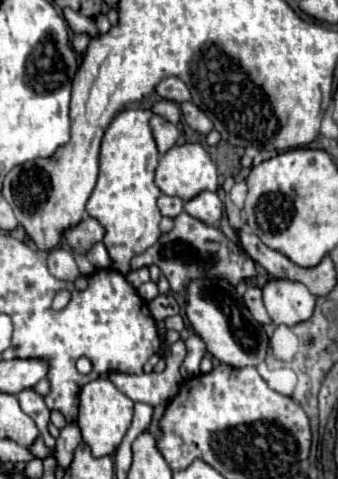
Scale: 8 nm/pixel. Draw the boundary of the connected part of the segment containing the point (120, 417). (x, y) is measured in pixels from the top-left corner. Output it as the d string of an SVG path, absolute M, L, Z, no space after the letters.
M94 379L86 383L80 391L78 407L78 427L82 431L82 441L92 449L94 457L114 455L122 437L126 435L134 413L134 401L120 393L110 379Z

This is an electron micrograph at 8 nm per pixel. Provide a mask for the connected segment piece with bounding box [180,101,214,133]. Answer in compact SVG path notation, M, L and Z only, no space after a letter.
M186 101L180 105L182 109L182 115L184 115L184 121L194 129L194 131L200 131L200 133L210 133L214 129L212 121L192 103L192 101Z

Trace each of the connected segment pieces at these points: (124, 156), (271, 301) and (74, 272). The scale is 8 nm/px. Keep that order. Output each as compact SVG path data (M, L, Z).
M124 109L114 117L102 139L98 183L86 203L88 215L106 229L104 245L110 253L112 269L122 275L130 271L132 257L144 253L160 237L158 223L162 215L156 205L160 189L154 183L158 149L150 129L150 117L152 113L142 109Z
M272 279L264 285L264 307L274 325L296 325L312 317L316 297L298 281Z
M64 247L52 249L48 253L48 269L54 277L58 277L62 281L76 281L80 277L80 271L78 271L72 251L68 251Z

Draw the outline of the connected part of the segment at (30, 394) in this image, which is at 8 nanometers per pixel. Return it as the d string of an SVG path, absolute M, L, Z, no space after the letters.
M24 389L18 393L18 401L20 401L20 407L24 409L24 413L30 415L34 419L34 423L38 425L40 435L46 439L46 447L50 451L54 451L56 441L52 437L48 437L48 431L46 431L46 425L50 421L50 409L46 407L44 397L38 395L34 389Z

